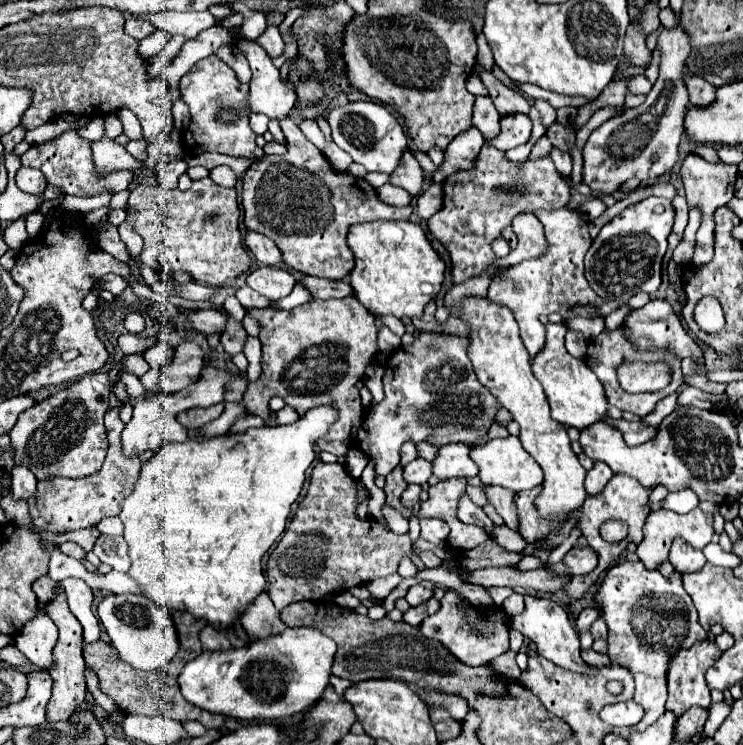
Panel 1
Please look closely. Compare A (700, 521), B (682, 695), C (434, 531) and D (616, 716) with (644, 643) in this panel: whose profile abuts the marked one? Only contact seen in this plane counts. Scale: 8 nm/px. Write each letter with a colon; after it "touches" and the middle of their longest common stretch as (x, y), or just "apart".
A: touches (646, 566)
B: touches (671, 663)
C: apart
D: touches (641, 708)

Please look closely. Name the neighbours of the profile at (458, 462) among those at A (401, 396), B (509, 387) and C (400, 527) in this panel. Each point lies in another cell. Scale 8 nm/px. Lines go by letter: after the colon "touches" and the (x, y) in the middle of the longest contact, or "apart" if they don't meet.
A: touches (457, 442)
B: apart
C: apart

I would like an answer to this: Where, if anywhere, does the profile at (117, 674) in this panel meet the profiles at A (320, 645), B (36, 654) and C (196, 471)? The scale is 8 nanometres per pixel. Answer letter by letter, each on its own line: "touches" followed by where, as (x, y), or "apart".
A: touches (187, 699)
B: apart
C: touches (191, 614)

